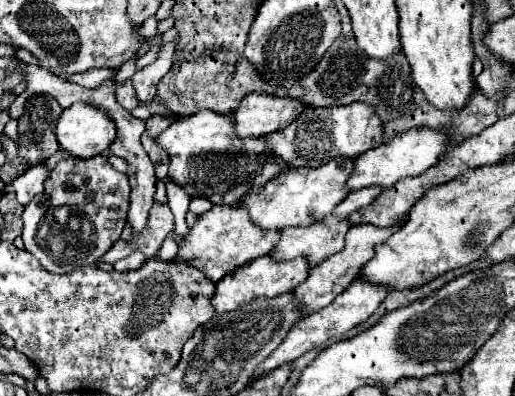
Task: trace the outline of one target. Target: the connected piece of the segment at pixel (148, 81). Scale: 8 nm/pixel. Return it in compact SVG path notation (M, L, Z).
M172 40L166 46L162 46L158 60L142 70L136 70L136 74L132 76L132 84L136 88L136 96L138 96L140 104L148 104L156 96L156 84L170 70L176 44L178 44L178 40Z

